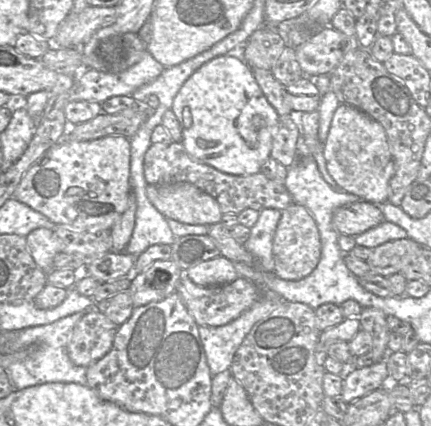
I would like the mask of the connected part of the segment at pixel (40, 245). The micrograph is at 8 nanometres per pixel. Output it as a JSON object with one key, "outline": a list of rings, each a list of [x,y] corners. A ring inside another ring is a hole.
{"outline":[[[37,228],[26,236],[27,246],[36,264],[46,274],[54,270],[53,259],[63,251],[63,242],[48,228]]]}

